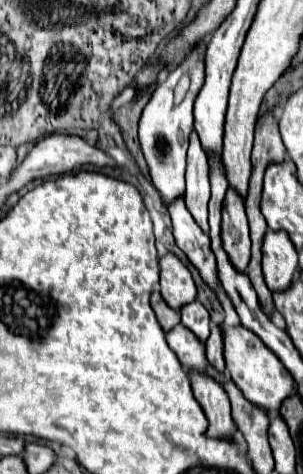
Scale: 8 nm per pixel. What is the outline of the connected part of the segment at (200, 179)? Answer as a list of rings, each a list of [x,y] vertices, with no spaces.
[[[193,132],[189,152],[187,152],[187,190],[185,204],[203,232],[209,232],[207,224],[207,202],[209,202],[209,176],[207,176],[207,156]]]

